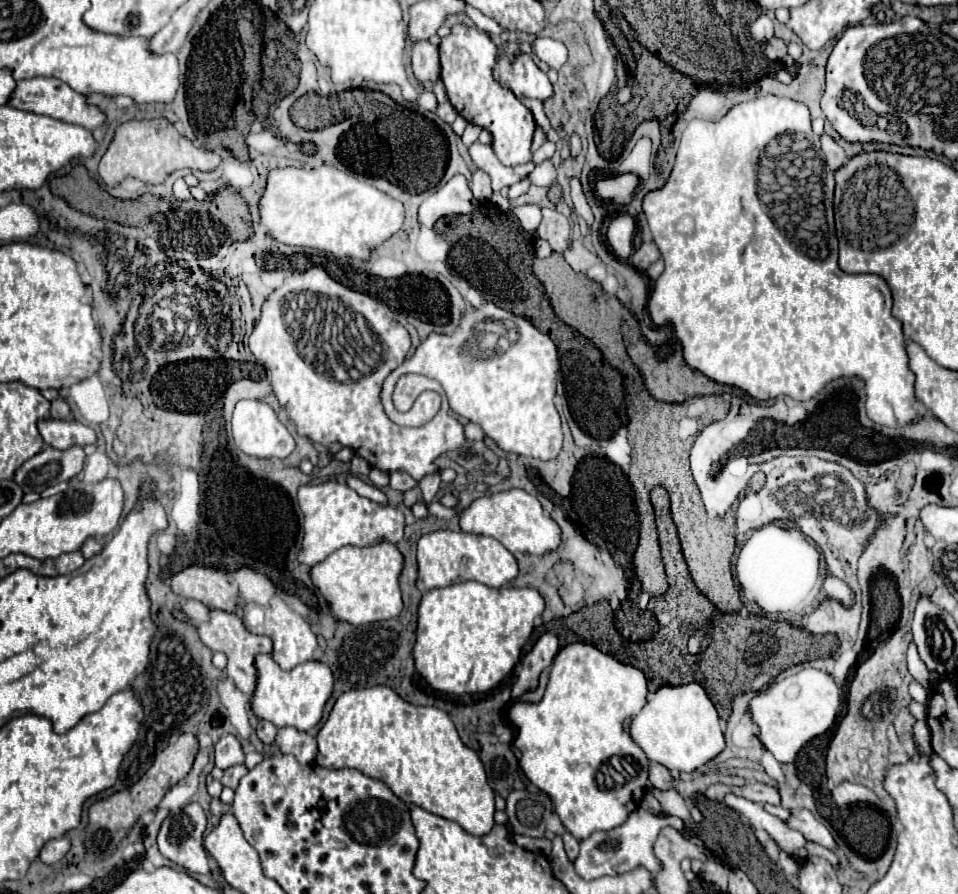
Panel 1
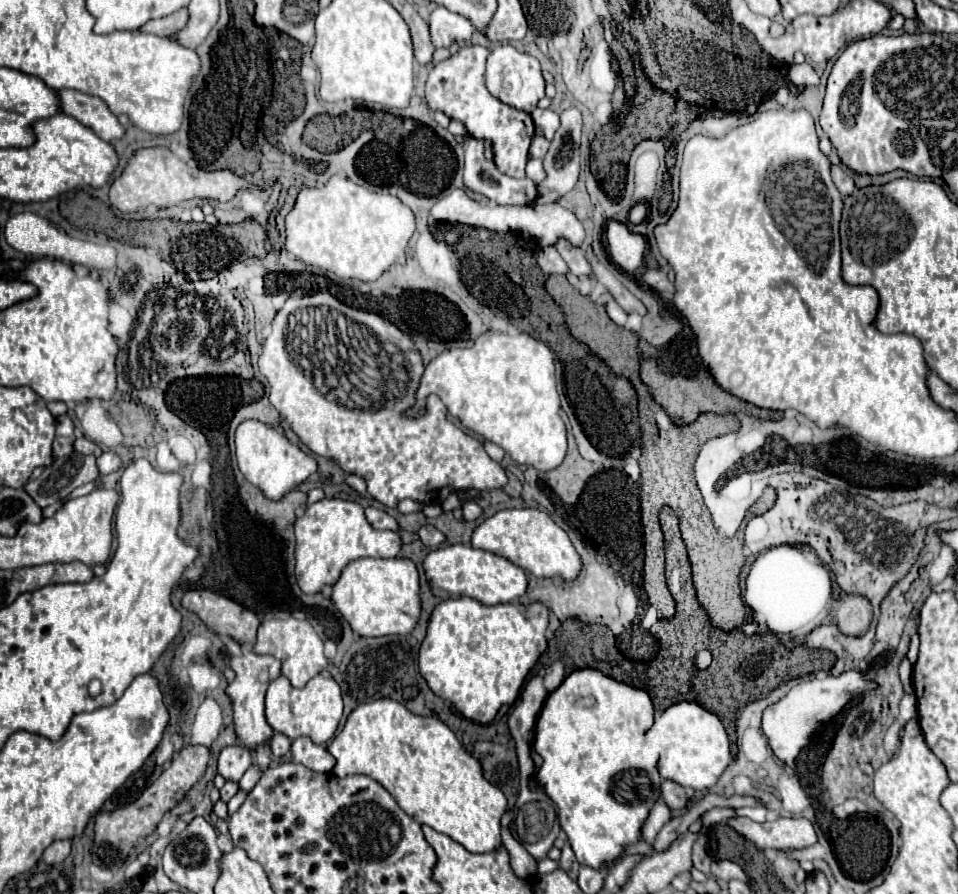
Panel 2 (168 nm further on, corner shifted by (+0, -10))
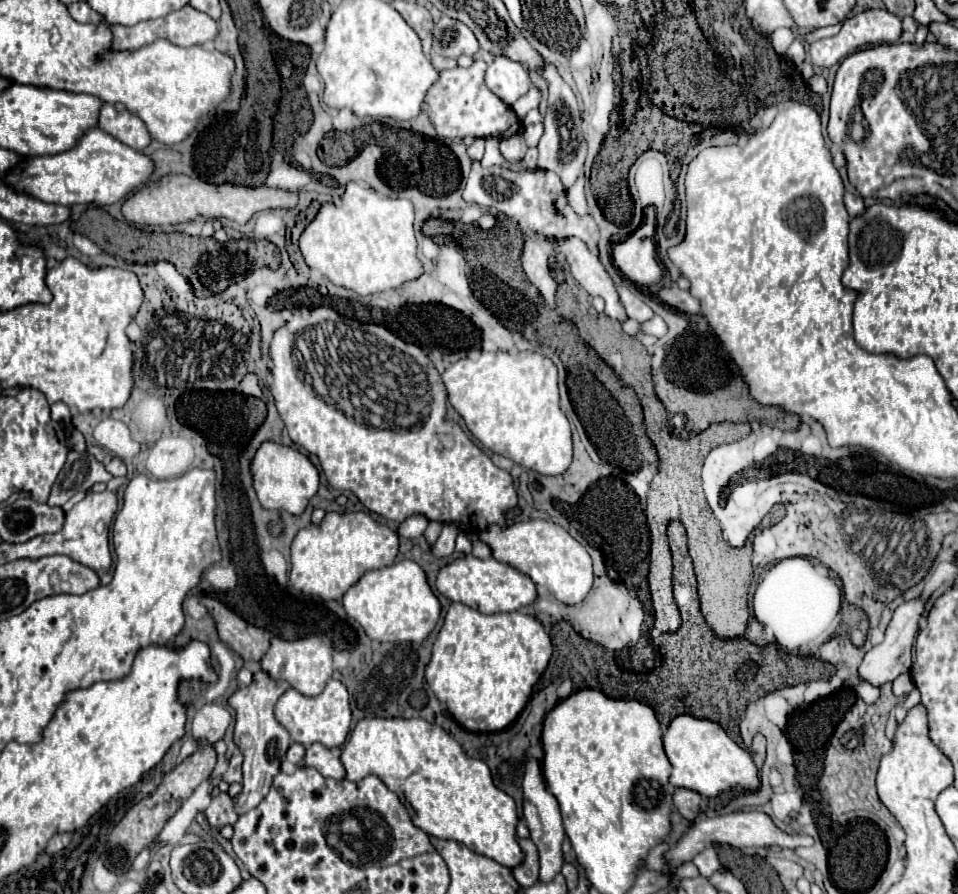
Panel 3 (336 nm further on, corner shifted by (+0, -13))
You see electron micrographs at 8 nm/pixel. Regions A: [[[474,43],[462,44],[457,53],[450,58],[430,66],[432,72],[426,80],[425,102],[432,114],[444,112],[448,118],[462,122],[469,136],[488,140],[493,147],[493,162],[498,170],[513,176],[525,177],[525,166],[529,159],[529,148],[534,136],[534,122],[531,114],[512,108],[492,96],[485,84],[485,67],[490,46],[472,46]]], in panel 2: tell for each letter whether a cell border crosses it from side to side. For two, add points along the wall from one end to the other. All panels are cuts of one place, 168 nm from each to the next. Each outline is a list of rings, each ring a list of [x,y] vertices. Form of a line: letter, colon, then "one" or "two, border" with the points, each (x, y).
A: one

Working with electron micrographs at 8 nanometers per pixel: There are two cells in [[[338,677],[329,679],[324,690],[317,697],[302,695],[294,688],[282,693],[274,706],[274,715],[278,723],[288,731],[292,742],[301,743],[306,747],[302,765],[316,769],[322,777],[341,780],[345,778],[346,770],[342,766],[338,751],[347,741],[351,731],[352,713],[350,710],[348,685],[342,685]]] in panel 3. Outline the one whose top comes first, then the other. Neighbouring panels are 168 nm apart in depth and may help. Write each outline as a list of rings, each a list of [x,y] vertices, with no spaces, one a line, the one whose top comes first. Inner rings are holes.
[[[335,676],[334,679],[329,679],[324,690],[317,697],[308,697],[294,688],[289,688],[276,700],[274,715],[278,723],[288,731],[292,742],[301,743],[306,748],[312,743],[320,743],[336,750],[344,746],[351,731],[352,713],[348,685],[342,685],[342,679],[336,681],[337,678]]]
[[[312,743],[306,748],[302,765],[316,769],[322,777],[326,778],[341,780],[346,775],[346,770],[340,760],[340,753],[320,743]]]

